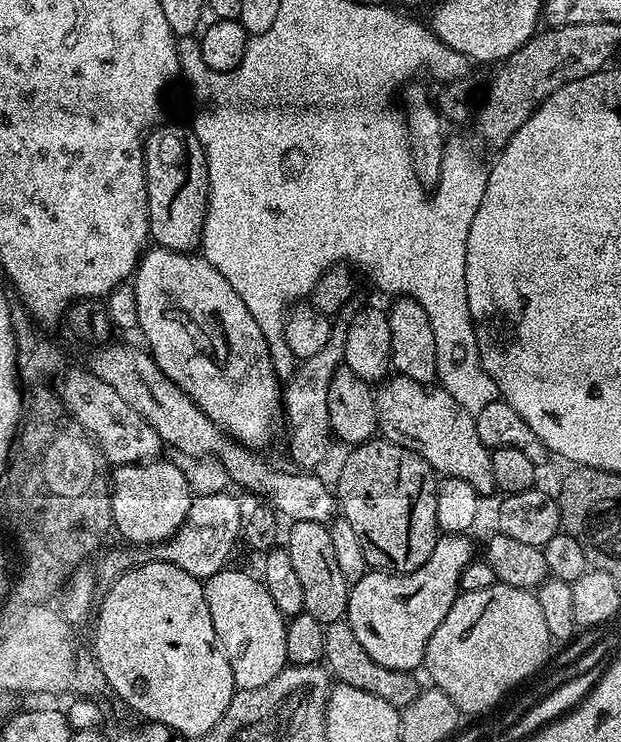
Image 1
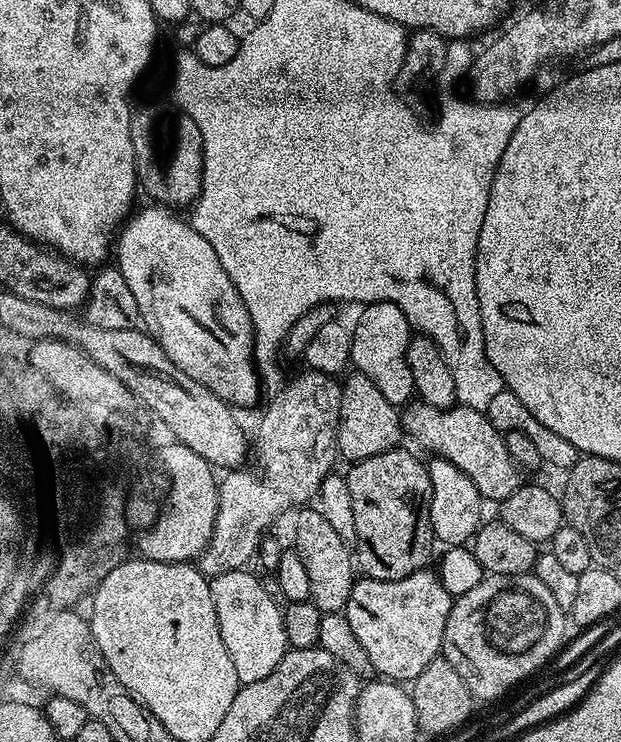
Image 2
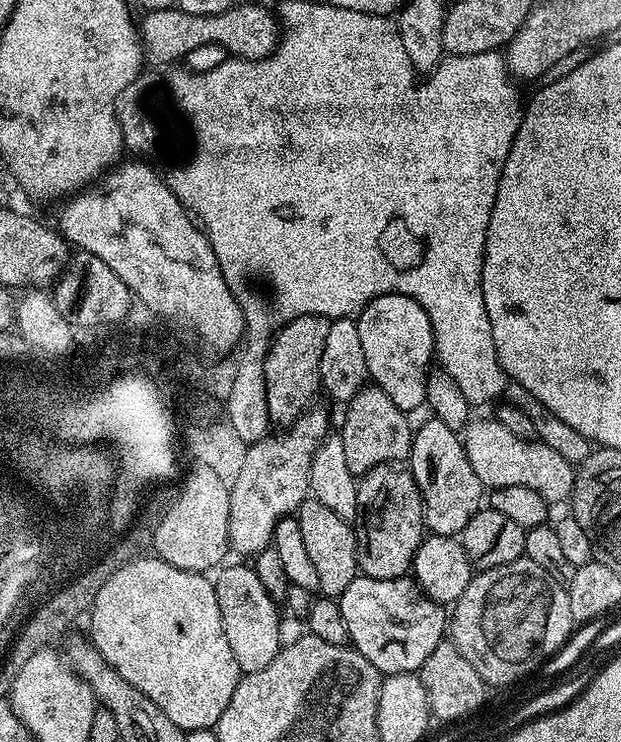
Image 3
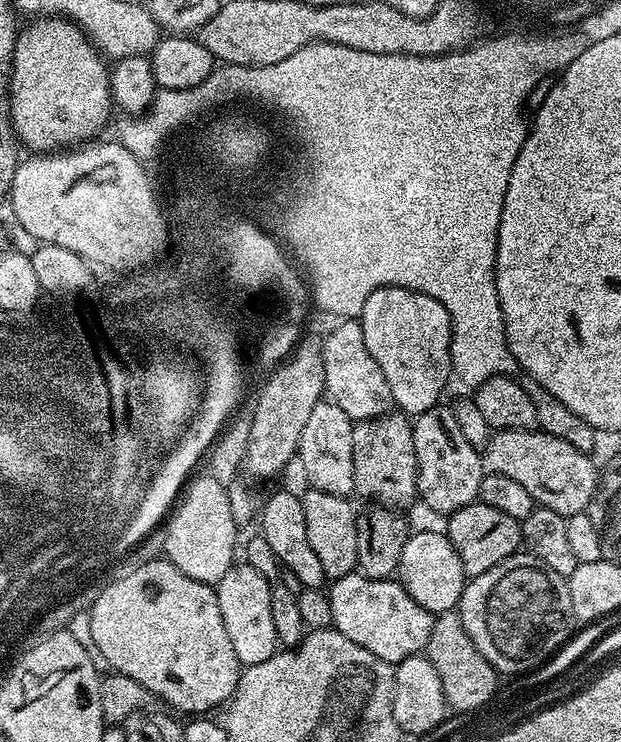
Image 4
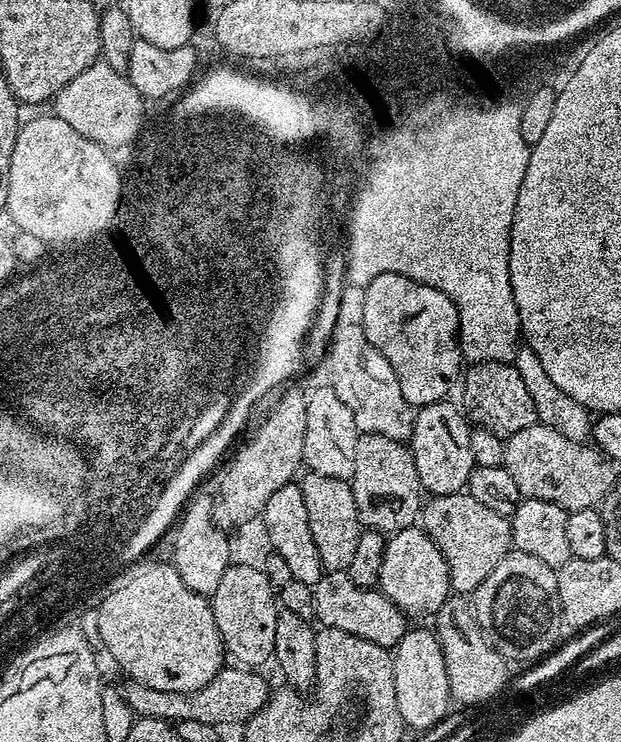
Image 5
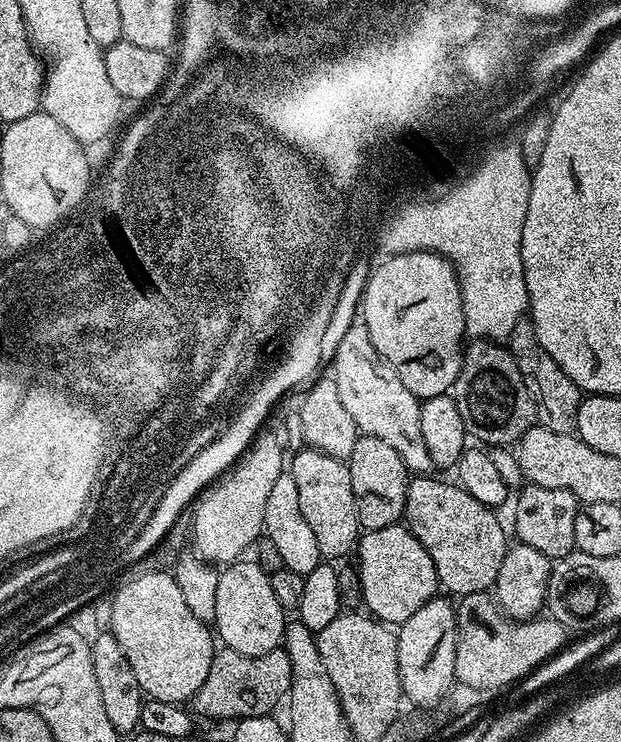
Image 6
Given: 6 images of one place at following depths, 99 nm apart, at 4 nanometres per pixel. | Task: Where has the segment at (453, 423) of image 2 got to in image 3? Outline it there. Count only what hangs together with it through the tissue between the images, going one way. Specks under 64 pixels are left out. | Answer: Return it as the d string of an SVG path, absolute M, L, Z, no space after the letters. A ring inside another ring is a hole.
M494 418L469 419L463 429L462 439L470 467L474 469L474 474L478 474L478 482L482 482L485 489L530 486L530 490L542 494L542 498L552 506L556 506L559 500L567 501L571 497L576 481L576 468L570 462L566 462L562 454L550 450L550 446L518 438Z

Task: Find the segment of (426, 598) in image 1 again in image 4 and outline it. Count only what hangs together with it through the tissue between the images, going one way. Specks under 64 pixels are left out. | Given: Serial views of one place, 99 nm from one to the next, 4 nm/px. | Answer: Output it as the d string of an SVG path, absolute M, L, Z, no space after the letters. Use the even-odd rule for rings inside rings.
M363 574L343 576L331 581L327 589L330 610L332 611L331 627L337 628L350 642L358 642L358 646L366 646L370 654L378 654L386 663L393 666L400 664L406 658L421 655L427 649L430 630L434 619L433 613L426 611L395 579L371 580Z

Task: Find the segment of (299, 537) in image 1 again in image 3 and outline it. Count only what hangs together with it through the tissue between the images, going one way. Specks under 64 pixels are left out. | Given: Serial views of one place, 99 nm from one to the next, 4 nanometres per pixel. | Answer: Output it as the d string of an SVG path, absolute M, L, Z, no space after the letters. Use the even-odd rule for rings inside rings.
M307 499L301 502L295 513L298 526L302 526L302 538L318 574L318 586L323 595L338 598L354 582L360 563L356 553L356 528L349 521L338 518L322 502Z

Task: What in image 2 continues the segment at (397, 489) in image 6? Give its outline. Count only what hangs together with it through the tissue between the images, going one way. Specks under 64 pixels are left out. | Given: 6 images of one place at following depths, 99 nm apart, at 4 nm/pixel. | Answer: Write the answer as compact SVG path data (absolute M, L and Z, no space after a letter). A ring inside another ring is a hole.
M352 370L341 383L340 429L336 435L336 451L348 462L374 458L386 450L397 447L402 437L402 416L397 405L386 402L378 386L366 378L366 374Z

